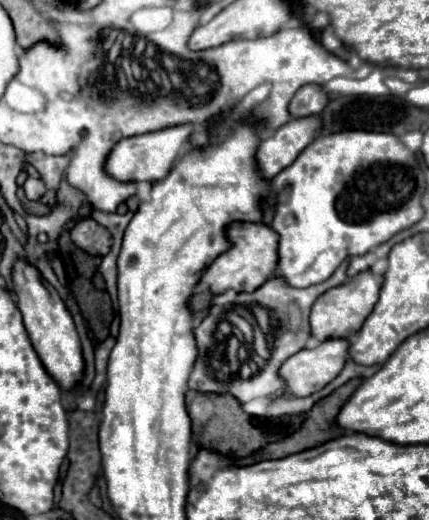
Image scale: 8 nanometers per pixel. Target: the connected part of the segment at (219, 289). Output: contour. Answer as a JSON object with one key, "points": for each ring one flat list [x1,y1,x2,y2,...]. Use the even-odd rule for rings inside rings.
{"points":[[231,222,225,230,227,240,231,242,231,248,223,254,219,254,209,268,205,270,201,282,209,286,213,296,223,294,227,290,235,292,253,292,257,290,273,272,277,266,277,242,279,236,273,228,265,224,253,224,253,222]]}

